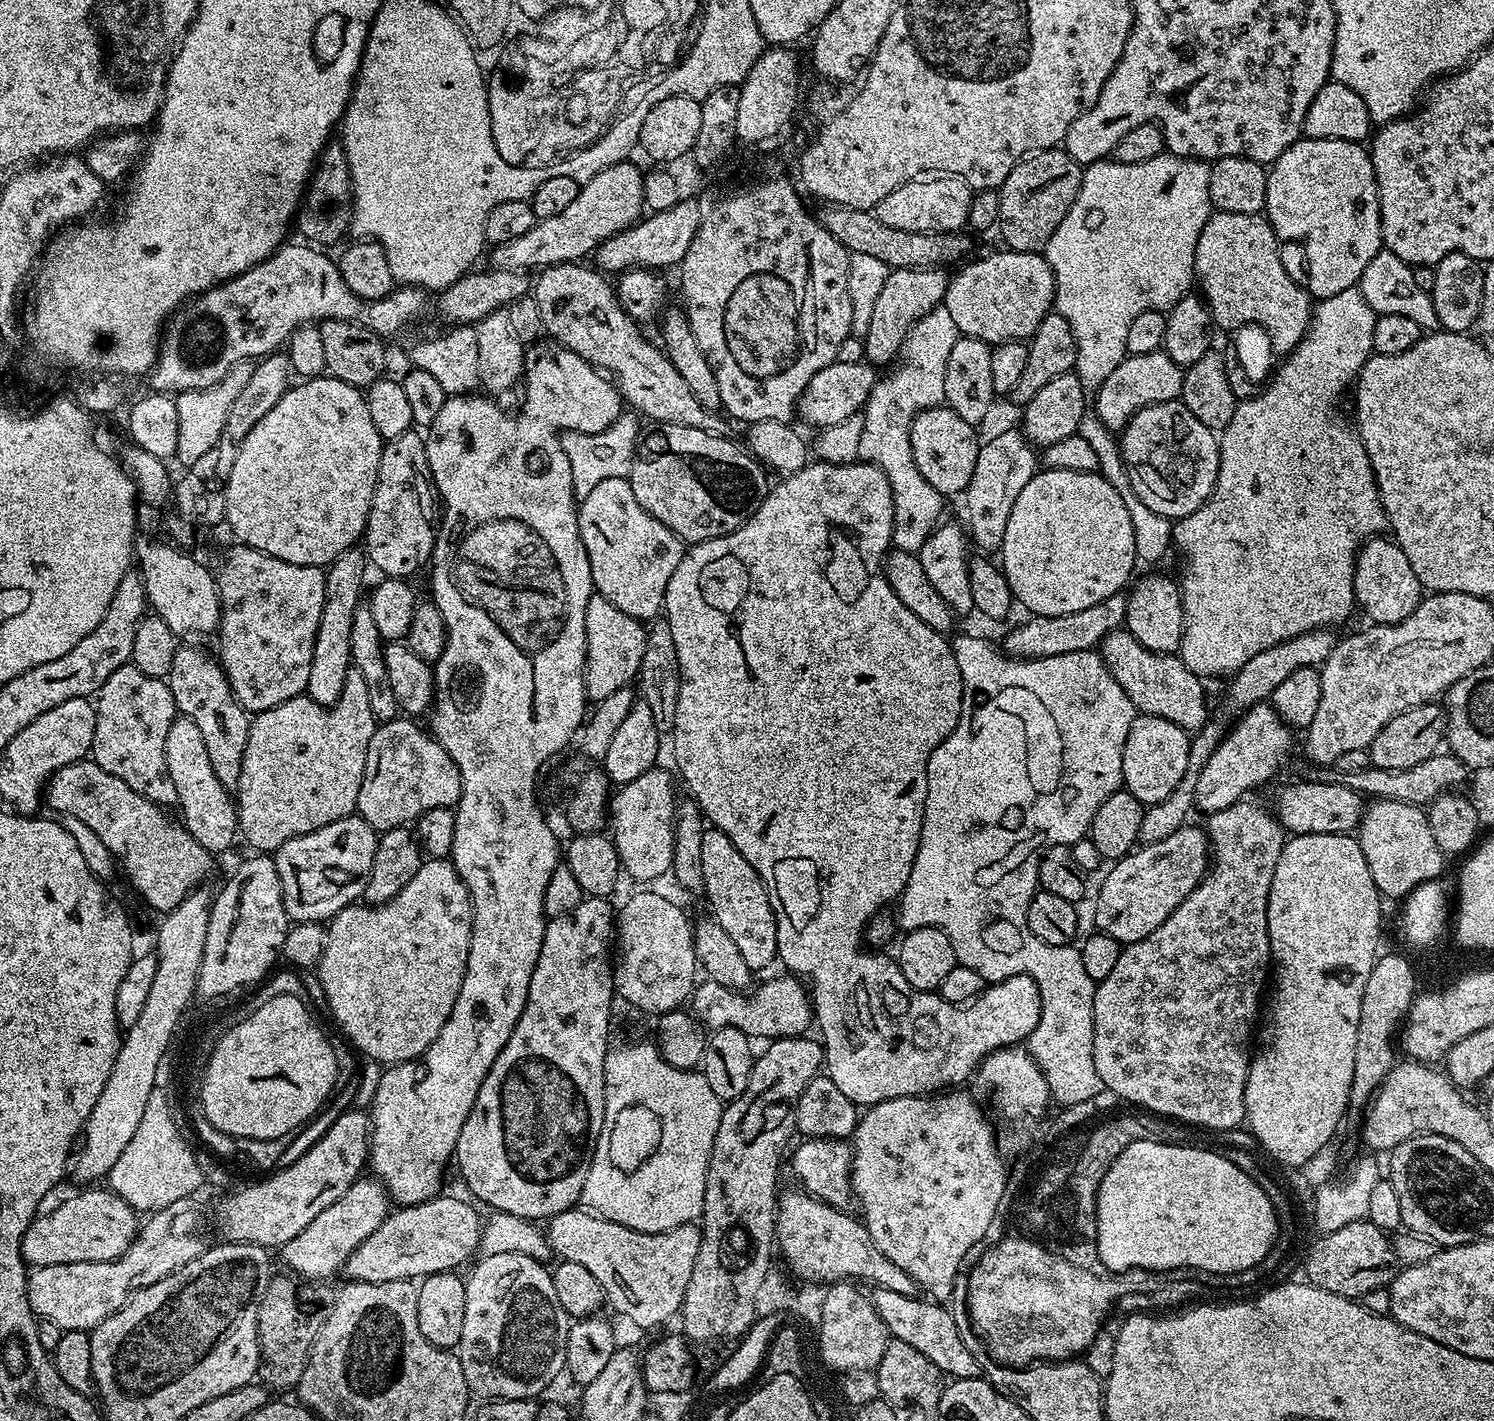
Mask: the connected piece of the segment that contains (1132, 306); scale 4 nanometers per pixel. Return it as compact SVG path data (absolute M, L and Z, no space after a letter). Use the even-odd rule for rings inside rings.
M1164 151L1158 158L1149 158L1146 162L1134 162L1133 164L1120 164L1111 158L1095 160L1093 164L1084 168L1084 177L1080 183L1078 194L1062 222L1058 222L1058 230L1050 238L1046 249L1048 265L1052 267L1052 273L1056 279L1056 299L1054 301L1055 311L1070 322L1070 330L1074 334L1076 343L1076 366L1075 373L1084 383L1085 389L1095 390L1100 387L1106 378L1110 378L1116 367L1124 361L1128 355L1126 350L1126 334L1130 334L1130 322L1138 318L1146 310L1167 313L1184 296L1189 295L1194 284L1194 254L1198 246L1198 234L1202 234L1202 226L1206 226L1209 216L1214 209L1210 202L1210 167L1205 161L1191 160L1181 156L1173 156L1171 152Z

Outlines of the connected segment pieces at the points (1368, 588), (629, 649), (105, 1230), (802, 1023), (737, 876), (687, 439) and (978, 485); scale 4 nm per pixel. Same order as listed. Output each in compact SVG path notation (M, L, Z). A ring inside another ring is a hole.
M1373 538L1360 548L1354 570L1354 594L1356 604L1369 616L1372 624L1397 624L1402 618L1410 618L1422 599L1418 574L1410 567L1406 554L1402 554L1395 539Z
M593 594L590 602L586 602L584 688L588 691L589 701L610 698L614 690L629 687L637 679L646 642L647 631L641 621L630 618L630 614L622 614L614 602L606 602L606 598Z
M107 1187L89 1188L92 1188L89 1192L80 1192L62 1201L53 1212L37 1215L20 1240L25 1264L41 1268L70 1262L110 1262L131 1246L138 1235L136 1209Z
M783 975L776 976L765 984L757 983L747 994L707 978L701 979L690 997L692 1012L701 1020L697 1020L701 1025L712 1030L733 1028L742 1030L749 1038L803 1036L809 1031L808 1027L811 1029L814 1024L812 998L807 987L797 977Z
M708 826L702 834L702 878L704 896L712 907L711 915L730 934L734 946L738 946L746 966L754 970L768 968L777 959L778 930L776 915L768 897L768 888L764 885L754 866L742 858L738 846L726 838L722 830Z
M653 423L648 427L652 428L646 429L645 432L643 429L636 438L636 456L632 459L632 475L630 477L632 489L634 490L634 498L638 498L638 506L642 506L642 510L646 510L651 516L658 518L658 522L662 522L662 526L666 526L679 540L683 540L689 545L694 545L730 534L743 526L756 513L758 506L762 506L762 502L768 494L770 480L764 477L766 475L765 469L757 461L753 460L751 455L741 445L740 449L732 441L732 438L728 436L715 436L706 430L694 430L690 426Z
M1023 431L1000 432L981 443L978 462L974 462L974 475L970 478L967 492L962 496L964 508L968 511L966 531L971 543L975 547L977 544L981 553L999 553L1006 538L1006 522L1010 522L1010 510L1014 510L1018 494L1022 494L1026 482L1030 482L1030 478L1034 478L1037 471L1037 449L1029 444Z

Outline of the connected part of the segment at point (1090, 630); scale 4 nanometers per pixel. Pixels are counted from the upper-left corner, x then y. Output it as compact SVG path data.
M1115 592L1095 606L1086 606L1086 610L1074 610L1074 614L1029 615L1025 624L1009 630L1008 637L1005 638L1004 644L1002 643L1003 651L1013 658L1030 660L1075 652L1091 652L1106 638L1106 634L1124 624L1127 605L1127 595L1124 592Z

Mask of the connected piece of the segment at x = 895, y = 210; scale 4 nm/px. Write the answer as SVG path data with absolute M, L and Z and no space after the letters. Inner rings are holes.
M933 175L898 186L894 194L886 194L875 206L876 217L894 230L911 232L958 232L967 225L973 189L958 176Z

